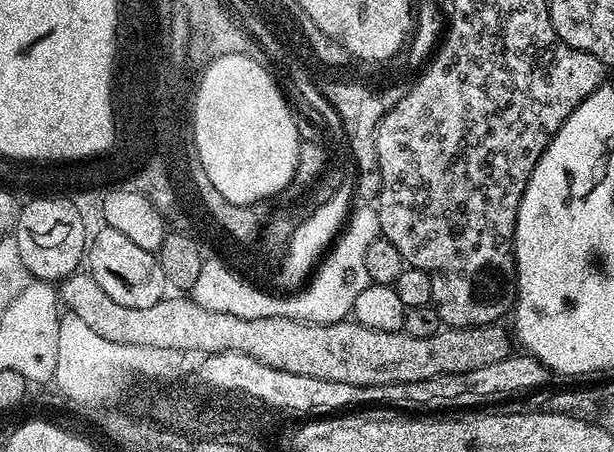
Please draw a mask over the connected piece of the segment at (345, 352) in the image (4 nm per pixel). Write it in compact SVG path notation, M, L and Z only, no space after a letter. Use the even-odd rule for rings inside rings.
M75 273L61 280L56 287L56 295L61 306L70 310L90 335L100 333L107 341L116 341L120 345L148 345L152 349L178 351L202 351L203 356L215 355L221 351L239 351L256 357L272 369L284 369L284 373L300 373L300 377L320 377L320 381L340 381L344 385L357 387L379 387L380 385L404 385L408 381L428 381L441 375L468 373L472 369L484 369L496 361L504 361L512 354L512 335L502 325L488 327L447 327L432 333L432 337L408 337L402 330L396 333L384 333L381 329L368 329L353 321L340 323L305 323L292 317L264 317L263 319L241 319L232 317L232 313L216 313L204 309L192 297L164 297L156 305L144 309L128 309L112 301L100 285L96 285L89 273Z

